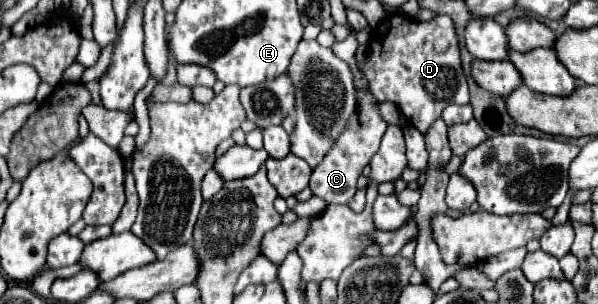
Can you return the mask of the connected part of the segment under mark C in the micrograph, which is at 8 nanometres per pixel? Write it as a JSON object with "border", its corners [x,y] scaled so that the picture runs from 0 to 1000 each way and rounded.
{"border":[[[597,306],[597,365],[584,398],[584,424],[577,424],[577,438],[564,457],[564,477],[557,477],[557,490],[543,510],[537,543],[523,556],[520,602],[517,602],[523,641],[543,655],[547,668],[584,668],[594,648],[597,589],[607,549],[620,530],[620,516],[634,490],[644,424],[647,411],[630,372],[627,319],[620,306]]]}

